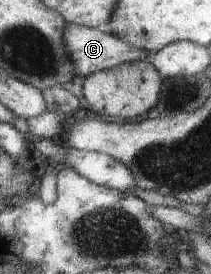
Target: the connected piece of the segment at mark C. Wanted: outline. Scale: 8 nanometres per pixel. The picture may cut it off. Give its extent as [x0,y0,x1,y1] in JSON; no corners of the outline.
[63,24,150,82]

